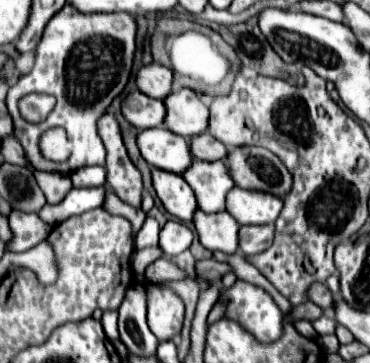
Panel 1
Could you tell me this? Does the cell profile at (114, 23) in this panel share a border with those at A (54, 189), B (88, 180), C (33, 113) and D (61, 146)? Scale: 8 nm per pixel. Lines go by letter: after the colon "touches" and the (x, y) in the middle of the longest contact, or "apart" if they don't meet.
A: touches (52, 173)
B: touches (86, 166)
C: touches (32, 93)
D: touches (69, 139)

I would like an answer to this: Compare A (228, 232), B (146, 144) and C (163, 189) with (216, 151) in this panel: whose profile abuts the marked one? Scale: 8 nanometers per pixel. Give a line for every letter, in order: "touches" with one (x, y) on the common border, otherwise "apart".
A: apart
B: touches (189, 150)
C: apart

